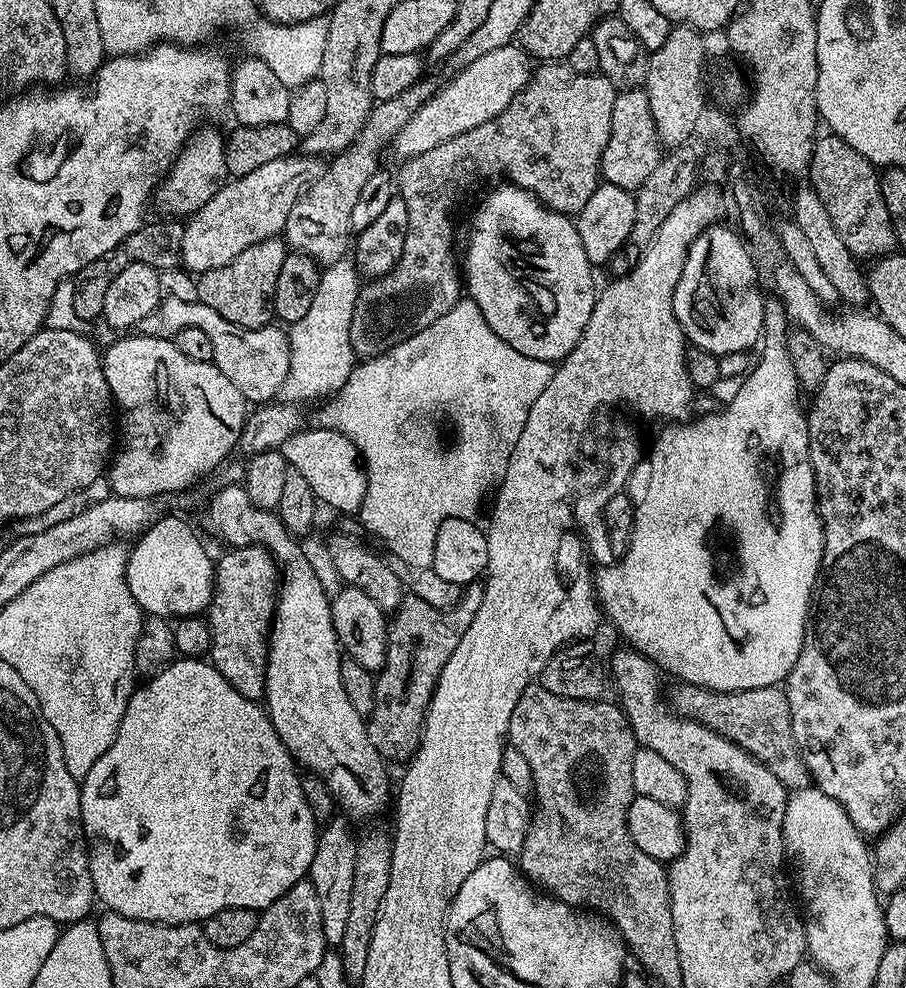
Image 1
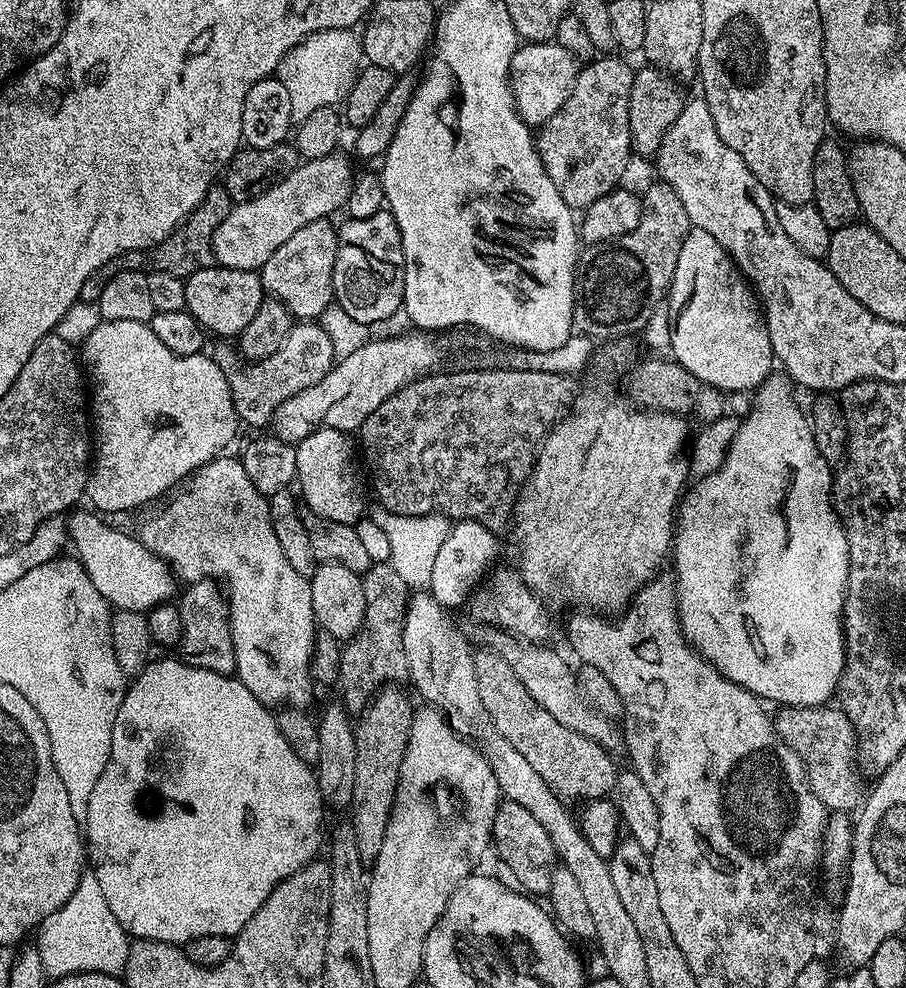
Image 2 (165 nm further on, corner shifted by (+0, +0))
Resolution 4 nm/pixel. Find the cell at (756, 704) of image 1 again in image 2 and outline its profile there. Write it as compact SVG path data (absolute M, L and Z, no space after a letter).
M836 706L819 708L781 707L774 716L776 733L802 758L814 794L825 808L836 814L852 814L861 807L866 796L866 788L860 785L856 773L858 764L858 733L854 726Z

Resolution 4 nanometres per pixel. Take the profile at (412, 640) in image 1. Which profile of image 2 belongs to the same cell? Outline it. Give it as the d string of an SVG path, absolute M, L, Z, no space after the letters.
M373 563L362 576L362 590L366 594L364 625L357 636L343 645L340 652L340 692L342 703L349 713L364 711L369 700L389 682L408 680L408 663L402 646L404 611L408 609L410 589L391 563Z

